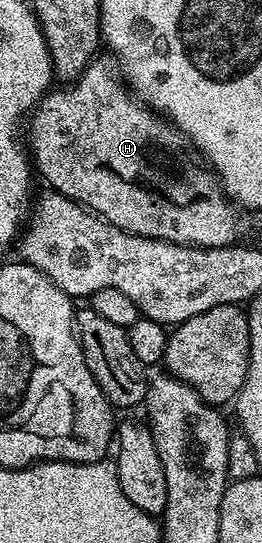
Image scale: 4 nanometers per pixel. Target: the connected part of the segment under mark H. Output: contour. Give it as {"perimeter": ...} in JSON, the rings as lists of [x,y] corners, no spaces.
{"perimeter":[[[96,58],[68,91],[51,89],[39,100],[25,127],[25,143],[34,170],[47,178],[50,190],[59,191],[122,231],[186,247],[238,244],[244,218],[240,208],[224,195],[218,178],[194,154],[186,155],[186,135],[142,102],[121,78],[116,64],[111,63]]]}

